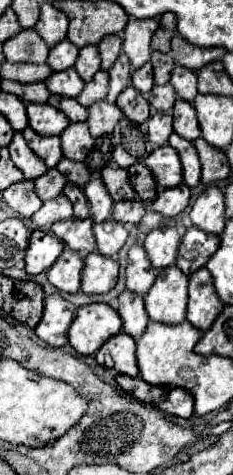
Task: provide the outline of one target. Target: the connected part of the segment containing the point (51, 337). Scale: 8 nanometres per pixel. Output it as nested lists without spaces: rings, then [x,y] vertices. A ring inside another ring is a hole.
[[[50,294],[44,300],[44,314],[36,326],[36,336],[48,346],[60,348],[68,342],[68,328],[74,320],[76,306],[60,294]]]

